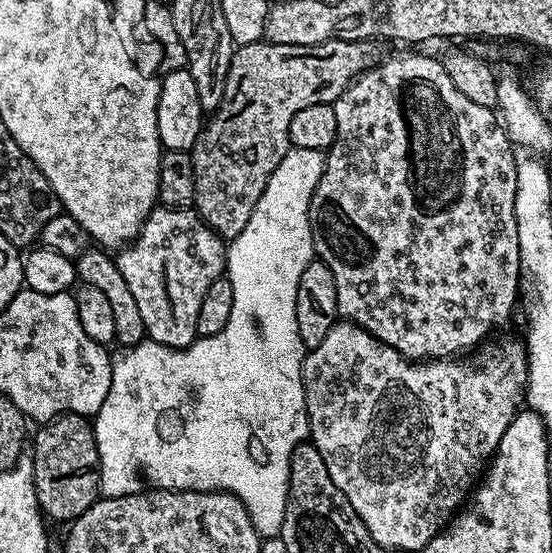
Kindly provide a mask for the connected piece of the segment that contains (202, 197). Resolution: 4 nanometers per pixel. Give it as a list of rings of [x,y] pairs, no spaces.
[[[331,38],[322,44],[274,44],[263,40],[245,46],[236,46],[230,60],[230,72],[226,72],[226,92],[222,92],[220,107],[211,111],[198,140],[190,151],[194,164],[194,207],[200,218],[218,237],[231,240],[246,228],[258,196],[266,188],[274,168],[282,164],[282,156],[290,148],[290,120],[302,108],[310,104],[336,102],[350,83],[356,81],[365,70],[372,69],[381,57],[375,41],[351,42]]]

